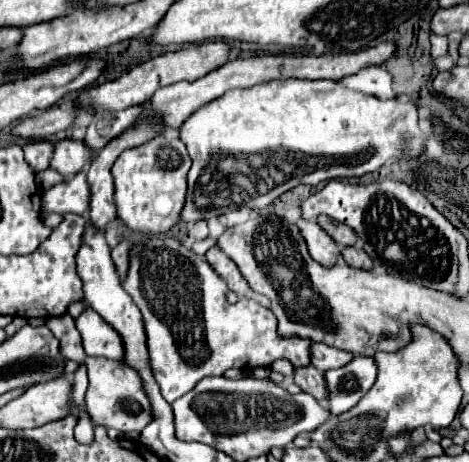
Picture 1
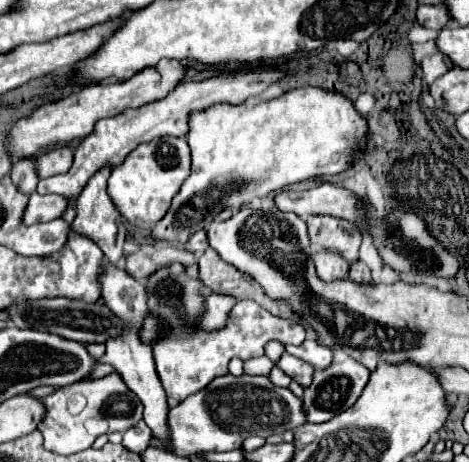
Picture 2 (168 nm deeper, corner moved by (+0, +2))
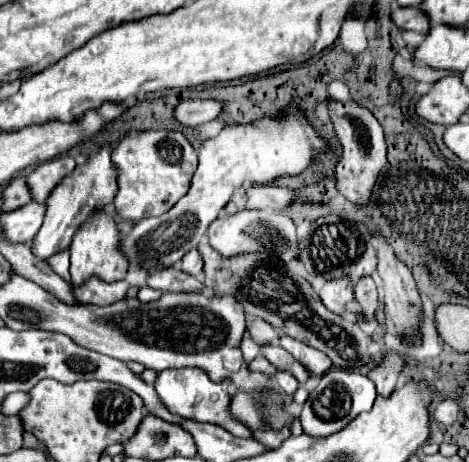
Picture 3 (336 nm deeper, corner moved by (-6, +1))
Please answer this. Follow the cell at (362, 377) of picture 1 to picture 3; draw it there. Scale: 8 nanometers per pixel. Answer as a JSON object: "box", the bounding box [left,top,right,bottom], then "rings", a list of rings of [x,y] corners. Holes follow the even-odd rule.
{"box":[299,368,377,436],"rings":[[[331,368],[329,372],[323,374],[321,382],[309,394],[307,402],[303,404],[303,410],[299,416],[299,420],[303,424],[303,432],[311,434],[311,436],[329,436],[333,432],[339,432],[357,414],[369,410],[373,406],[375,396],[377,396],[375,384],[367,376],[363,376],[359,372],[343,370],[343,368]]]}

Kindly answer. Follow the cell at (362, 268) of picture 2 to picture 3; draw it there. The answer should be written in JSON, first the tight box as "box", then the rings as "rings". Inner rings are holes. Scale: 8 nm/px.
{"box":[355,276,377,320],"rings":[[[363,276],[355,284],[355,298],[361,304],[361,312],[365,320],[373,320],[373,312],[377,308],[377,286],[371,276]]]}

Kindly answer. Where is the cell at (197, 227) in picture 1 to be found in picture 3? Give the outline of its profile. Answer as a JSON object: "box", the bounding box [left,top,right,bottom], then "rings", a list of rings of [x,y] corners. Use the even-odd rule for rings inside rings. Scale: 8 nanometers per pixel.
{"box":[181,248,203,278],"rings":[[[197,248],[189,250],[185,256],[183,256],[183,264],[181,264],[181,270],[187,272],[187,274],[193,274],[195,278],[201,278],[203,276],[203,256]]]}

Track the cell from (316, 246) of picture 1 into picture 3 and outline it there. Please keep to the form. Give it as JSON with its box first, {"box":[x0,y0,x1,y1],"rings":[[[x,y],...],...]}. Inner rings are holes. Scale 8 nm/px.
{"box":[319,276,353,314],"rings":[[[343,276],[339,280],[327,280],[319,292],[321,302],[335,314],[345,314],[349,302],[353,300],[353,280]]]}

